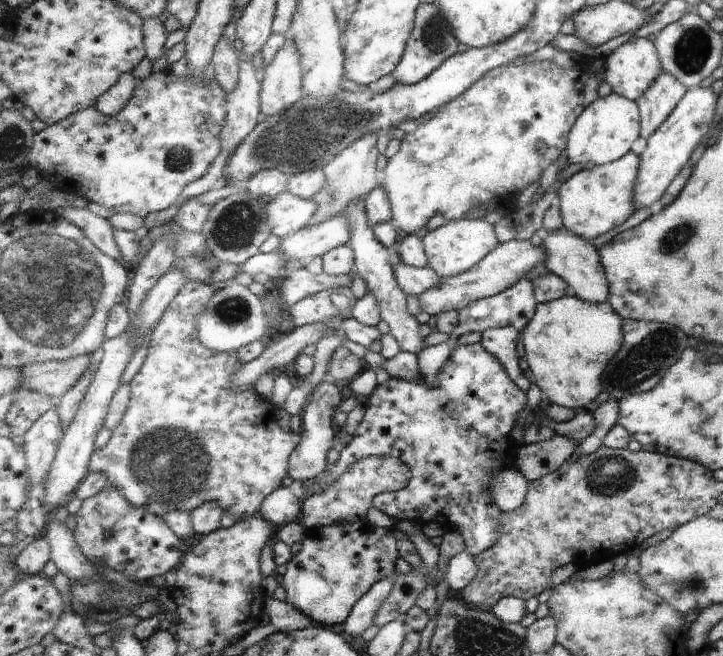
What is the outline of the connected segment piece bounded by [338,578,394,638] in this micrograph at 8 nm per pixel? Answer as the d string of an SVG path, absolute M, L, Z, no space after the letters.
M381 580L377 582L374 588L371 588L351 611L349 618L339 627L338 631L344 636L357 637L363 634L367 628L375 626L375 616L385 604L386 598L391 594L391 588L394 580Z

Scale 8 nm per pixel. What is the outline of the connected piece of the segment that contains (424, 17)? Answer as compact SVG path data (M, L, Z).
M423 3L419 5L419 11L416 13L414 32L407 41L406 53L403 60L399 62L395 72L392 73L395 83L414 85L425 80L430 74L433 74L444 62L455 56L459 50L459 40L453 34L451 24L443 18L439 6L433 3Z

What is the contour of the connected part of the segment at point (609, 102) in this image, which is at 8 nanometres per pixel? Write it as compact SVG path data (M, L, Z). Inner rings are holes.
M611 93L599 97L587 106L575 123L567 145L567 160L575 164L587 164L587 168L606 165L621 160L631 152L633 142L639 138L642 130L642 115L636 101L623 95Z

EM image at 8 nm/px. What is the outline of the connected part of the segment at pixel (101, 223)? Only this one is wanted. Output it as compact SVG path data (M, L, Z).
M67 204L65 208L58 210L57 214L77 224L81 230L86 231L87 236L111 258L122 260L122 252L115 240L115 231L111 223L101 216L93 214L87 209L78 205L73 208Z

